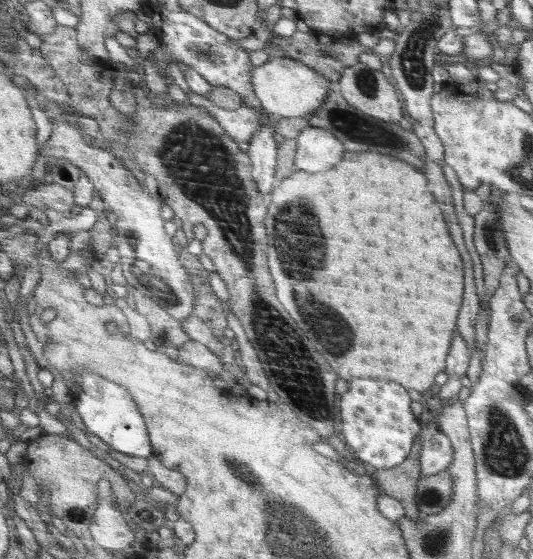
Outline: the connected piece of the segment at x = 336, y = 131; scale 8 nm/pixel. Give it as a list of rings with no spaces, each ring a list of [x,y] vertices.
[[[336,83],[333,84],[321,108],[312,116],[308,116],[308,120],[310,126],[328,129],[341,142],[346,142],[346,150],[350,150],[350,152],[364,152],[364,150],[368,152],[368,150],[374,150],[374,152],[380,152],[380,154],[404,160],[404,162],[410,163],[423,172],[423,160],[426,154],[418,136],[412,131],[402,129],[399,122],[381,121],[379,118],[364,114],[357,108],[350,106],[340,94]]]

